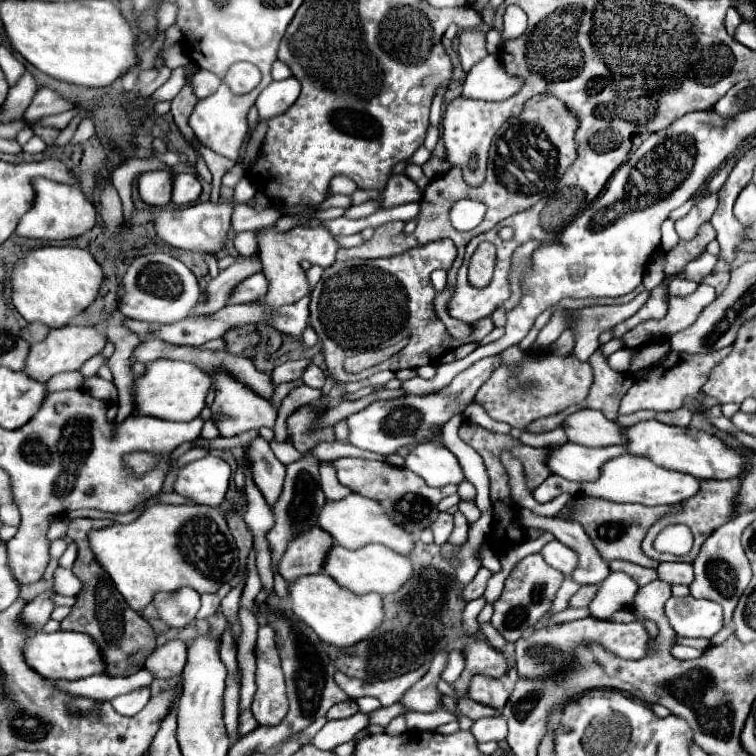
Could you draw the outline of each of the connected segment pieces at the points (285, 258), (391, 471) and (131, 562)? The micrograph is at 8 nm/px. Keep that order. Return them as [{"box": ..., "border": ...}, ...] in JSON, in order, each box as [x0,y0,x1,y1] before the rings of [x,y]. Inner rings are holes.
[{"box":[259,227,339,311],"border":[[[297,227],[287,233],[273,233],[265,231],[259,237],[259,251],[263,261],[263,273],[269,279],[269,293],[263,299],[265,307],[271,307],[271,311],[277,311],[283,305],[297,303],[301,297],[309,293],[309,285],[305,279],[305,271],[301,269],[301,261],[307,260],[311,265],[319,265],[323,269],[331,267],[335,261],[339,245],[335,243],[333,235],[325,231],[323,227]]]},{"box":[333,457,457,535],"border":[[[343,457],[343,459],[333,461],[333,465],[337,469],[337,479],[341,485],[349,487],[357,495],[365,495],[365,497],[377,501],[385,509],[387,517],[393,519],[393,523],[397,523],[399,527],[403,527],[405,531],[409,531],[413,535],[417,535],[423,529],[433,525],[437,515],[441,513],[437,509],[437,505],[443,497],[457,493],[455,485],[445,485],[445,487],[437,487],[437,489],[429,487],[413,471],[409,471],[405,467],[391,467],[385,461],[367,461],[367,459]]]},{"box":[89,505,239,611],"border":[[[151,505],[133,523],[113,523],[89,531],[95,561],[111,577],[127,605],[141,611],[157,591],[191,587],[197,593],[215,593],[239,569],[235,541],[219,509],[207,505]]]}]

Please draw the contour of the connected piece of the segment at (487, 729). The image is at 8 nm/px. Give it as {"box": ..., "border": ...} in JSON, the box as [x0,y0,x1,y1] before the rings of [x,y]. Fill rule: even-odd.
{"box":[471,717,507,743],"border":[[[485,717],[485,719],[479,719],[475,721],[471,733],[475,735],[475,739],[479,743],[485,743],[489,741],[503,741],[507,737],[507,723],[505,723],[505,717]]]}

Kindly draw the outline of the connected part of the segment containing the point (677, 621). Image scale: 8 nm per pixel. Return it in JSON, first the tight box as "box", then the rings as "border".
{"box":[665,597,723,639],"border":[[[671,597],[665,603],[669,625],[679,637],[707,637],[711,639],[723,627],[723,609],[719,603],[707,599]]]}

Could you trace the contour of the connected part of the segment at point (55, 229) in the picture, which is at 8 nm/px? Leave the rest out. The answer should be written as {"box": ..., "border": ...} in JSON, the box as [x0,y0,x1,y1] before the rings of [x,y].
{"box":[17,179,97,241],"border":[[[35,179],[35,203],[27,215],[23,215],[21,223],[17,225],[17,235],[33,237],[33,239],[47,239],[47,241],[65,241],[77,239],[89,233],[97,223],[97,211],[91,201],[83,195],[81,189],[53,183],[49,179]]]}

